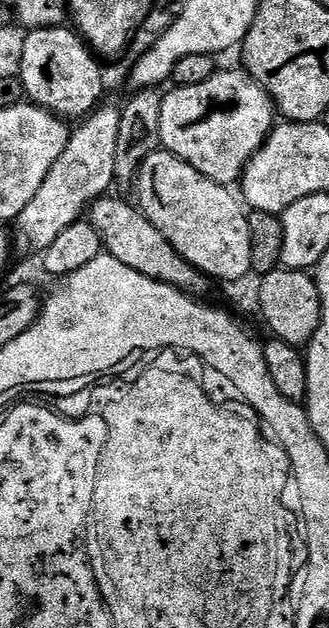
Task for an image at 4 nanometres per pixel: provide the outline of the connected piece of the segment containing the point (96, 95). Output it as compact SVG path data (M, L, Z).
M66 26L28 30L17 74L23 80L23 90L32 104L44 107L53 115L78 120L100 106L99 98L105 95L105 90L101 81L100 60L74 30L67 30Z

